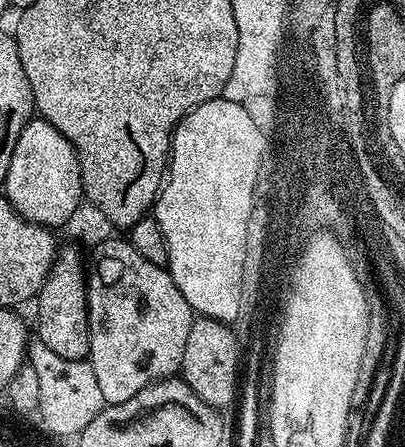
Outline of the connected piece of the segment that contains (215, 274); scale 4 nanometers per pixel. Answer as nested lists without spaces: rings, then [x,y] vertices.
[[[225,98],[212,99],[196,107],[177,124],[171,140],[167,174],[155,204],[155,218],[167,241],[167,270],[179,293],[198,316],[232,324],[243,309],[235,301],[240,279],[242,240],[245,235],[245,215],[249,215],[249,193],[252,182],[262,174],[257,159],[267,159],[265,135],[253,120],[248,106]]]

